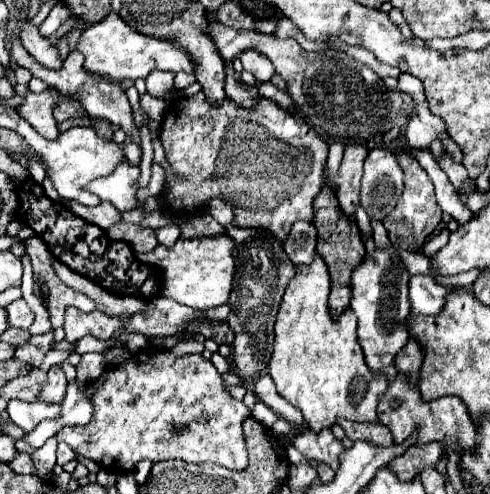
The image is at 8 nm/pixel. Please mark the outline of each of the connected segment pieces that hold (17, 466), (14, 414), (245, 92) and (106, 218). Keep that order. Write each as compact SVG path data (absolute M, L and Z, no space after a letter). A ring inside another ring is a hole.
M19 454L9 466L11 466L15 472L19 472L19 474L31 474L31 476L37 476L37 468L35 468L31 456L27 456L27 454Z
M11 400L7 406L9 418L11 422L15 422L17 426L21 426L25 432L31 432L31 428L35 428L41 420L51 420L55 416L59 416L61 406L57 404L29 404L29 402L21 402L21 400Z
M227 64L227 80L225 80L225 92L227 96L239 104L241 108L255 108L257 100L261 98L257 86L245 86L239 78L239 74L233 72L231 64Z
M71 202L69 208L71 208L71 212L75 212L75 216L79 216L79 218L87 220L89 224L95 224L95 226L99 226L103 230L111 228L111 224L121 222L121 212L113 204L107 204L107 202L101 202L95 208L83 206L79 202Z

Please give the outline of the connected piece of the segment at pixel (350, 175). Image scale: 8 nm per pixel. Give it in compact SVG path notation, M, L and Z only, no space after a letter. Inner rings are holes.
M347 146L345 156L339 168L339 186L337 186L337 200L347 216L355 216L359 206L359 180L363 174L363 162L367 156L365 146Z

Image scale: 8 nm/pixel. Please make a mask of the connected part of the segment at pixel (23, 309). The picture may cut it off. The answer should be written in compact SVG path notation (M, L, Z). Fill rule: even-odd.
M15 300L15 302L11 302L5 310L7 310L9 326L27 330L27 328L33 324L33 318L35 318L35 316L33 316L33 312L29 310L29 306L27 306L23 300Z

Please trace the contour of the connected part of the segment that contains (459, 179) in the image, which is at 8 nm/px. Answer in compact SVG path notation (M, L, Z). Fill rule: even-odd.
M443 156L443 160L441 160L441 168L443 168L443 172L449 176L449 180L451 180L451 184L457 188L457 190L461 190L463 188L463 184L467 182L467 180L463 180L463 166L461 164L455 164L455 162L451 162L451 158L449 156Z

